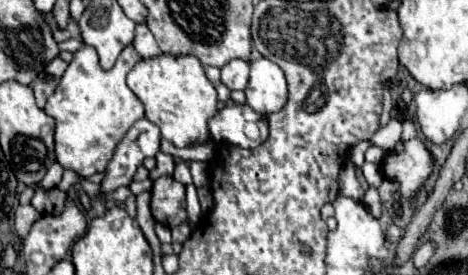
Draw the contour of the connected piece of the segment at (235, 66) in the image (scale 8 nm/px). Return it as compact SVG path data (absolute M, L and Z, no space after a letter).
M233 58L231 62L227 62L221 68L221 82L229 90L245 90L247 82L249 82L249 72L251 72L251 66L247 60Z

